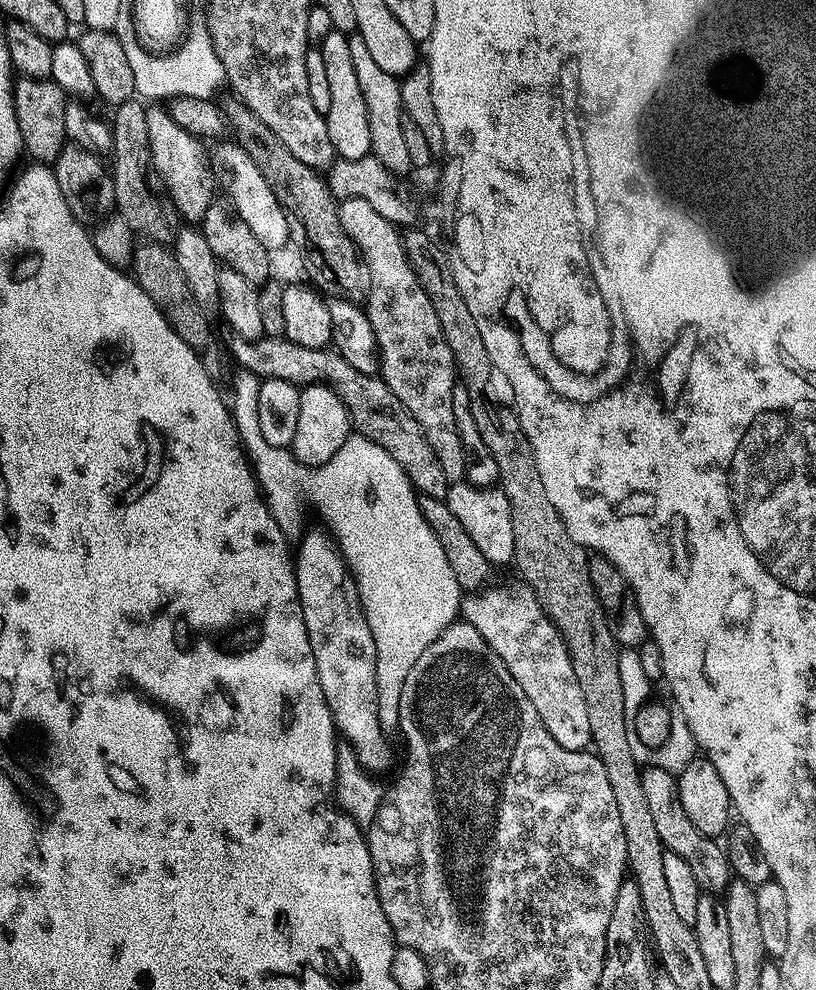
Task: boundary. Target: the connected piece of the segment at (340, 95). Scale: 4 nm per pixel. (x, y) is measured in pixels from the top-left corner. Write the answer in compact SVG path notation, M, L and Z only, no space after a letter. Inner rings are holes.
M333 31L318 42L322 62L326 65L326 79L330 90L330 110L324 113L326 134L334 142L334 150L341 160L353 160L369 155L370 124L366 122L366 104L362 90L358 87L358 78L354 71L354 61L350 59L349 33Z

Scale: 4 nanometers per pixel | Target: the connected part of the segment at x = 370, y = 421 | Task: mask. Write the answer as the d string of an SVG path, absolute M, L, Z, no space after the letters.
M263 335L258 340L236 338L233 341L232 356L237 360L235 363L239 367L250 370L256 376L259 376L261 380L285 380L297 386L317 382L329 384L338 394L338 398L342 398L348 416L352 420L353 429L359 435L370 438L370 442L376 442L378 446L382 446L382 450L386 450L386 454L390 454L390 458L394 458L394 462L398 462L398 466L402 466L402 470L408 475L413 488L416 489L419 495L438 498L439 500L447 497L449 482L446 474L442 474L442 466L438 466L438 458L434 458L434 450L430 450L430 442L426 442L418 422L414 422L414 418L404 409L402 402L398 402L398 398L394 398L390 386L386 386L379 375L367 376L358 370L354 370L354 366L350 366L350 362L346 362L346 358L342 358L331 347L311 348L310 346L298 346L284 336Z

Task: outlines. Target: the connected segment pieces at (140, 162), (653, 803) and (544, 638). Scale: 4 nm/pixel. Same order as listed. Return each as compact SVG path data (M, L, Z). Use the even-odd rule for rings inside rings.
M136 98L127 100L126 102L115 107L114 118L111 117L110 127L112 130L112 158L114 164L110 166L110 175L112 177L114 188L114 206L117 215L126 222L132 232L140 238L146 239L151 243L160 243L167 245L175 239L175 233L179 231L180 219L176 212L176 207L171 202L159 198L152 190L149 182L151 175L152 154L150 152L149 134L147 131L147 107Z
M645 767L640 774L642 782L642 794L646 794L646 806L650 806L650 815L654 817L654 827L658 830L658 838L664 844L665 849L690 866L694 870L694 878L700 884L701 889L711 890L713 893L723 893L724 889L730 883L730 865L728 863L728 853L723 847L720 848L713 837L702 834L686 818L686 810L682 810L682 802L678 798L678 786L676 785L676 776L671 772L654 768Z
M508 584L492 587L485 586L463 597L463 623L474 626L474 630L486 638L490 650L506 662L506 670L514 674L514 682L522 686L522 694L530 698L530 706L538 710L538 718L542 718L554 742L566 746L566 750L585 751L592 743L586 702L582 699L582 686L578 686L578 678L574 678L574 666L560 631L541 610L531 588L511 588Z

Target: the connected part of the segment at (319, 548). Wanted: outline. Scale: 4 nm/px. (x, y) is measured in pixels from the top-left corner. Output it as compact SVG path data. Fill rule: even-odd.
M323 527L316 528L313 532L305 531L299 537L298 543L294 548L294 571L296 573L296 589L298 590L298 598L302 606L302 618L306 622L306 634L310 634L310 650L314 650L314 666L318 670L318 686L322 686L322 694L326 698L326 706L330 706L330 714L336 723L337 733L342 737L347 747L356 755L358 762L363 768L367 768L369 773L380 774L376 772L384 772L388 768L388 763L392 760L392 752L388 749L388 744L384 741L386 729L381 726L378 718L378 682L376 681L376 643L374 642L374 634L370 634L370 626L366 622L366 614L360 605L360 595L356 589L356 579L352 576L348 563L344 561L344 555L340 552L340 548L336 541L332 538L332 533Z

